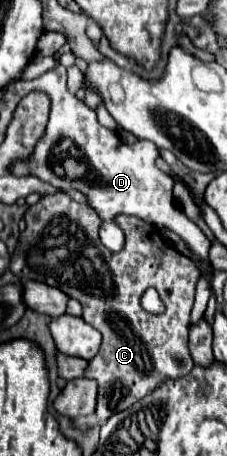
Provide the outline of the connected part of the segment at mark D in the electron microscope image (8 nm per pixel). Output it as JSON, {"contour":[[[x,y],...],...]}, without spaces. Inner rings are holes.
{"contour":[[[57,87],[55,91],[59,91],[61,97],[51,99],[47,131],[35,145],[31,161],[23,167],[23,173],[31,173],[61,191],[75,189],[85,193],[85,197],[89,197],[89,207],[93,207],[103,219],[99,239],[105,247],[109,247],[109,251],[121,251],[125,242],[122,229],[113,221],[115,215],[129,213],[129,205],[147,205],[149,223],[159,221],[157,207],[161,207],[161,225],[181,235],[197,257],[207,259],[211,241],[191,219],[175,209],[173,177],[157,167],[157,147],[149,141],[137,141],[133,145],[123,143],[115,131],[99,125],[95,111],[87,107],[85,101],[77,99],[63,87]]]}

